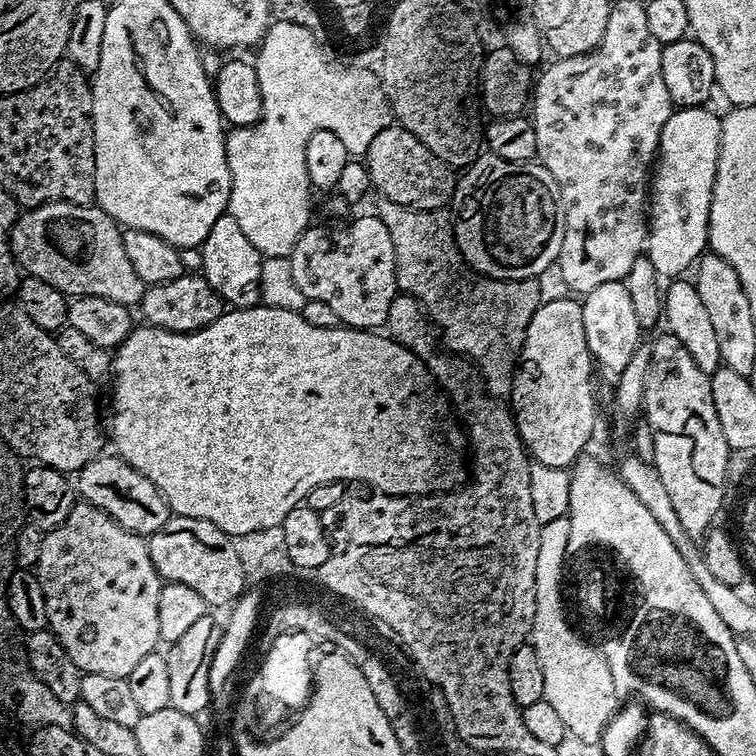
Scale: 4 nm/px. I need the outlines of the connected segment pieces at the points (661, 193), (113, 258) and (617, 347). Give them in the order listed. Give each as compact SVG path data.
M698 106L690 108L675 109L667 119L666 125L663 126L662 138L660 139L660 150L658 153L658 165L654 174L654 181L652 184L652 201L650 204L650 225L648 242L646 245L646 254L652 264L653 271L663 279L673 280L685 275L695 265L695 262L702 256L709 245L708 239L708 224L709 224L709 212L712 209L712 196L713 186L716 184L717 174L717 160L720 157L720 144L721 144L721 126L723 121L721 117L716 116L709 107Z
M53 200L39 208L25 211L11 228L10 247L13 256L21 265L28 264L27 271L40 280L56 287L68 298L97 296L115 304L139 305L146 285L130 264L121 225L117 224L103 208L91 203L72 204L69 200Z
M623 280L602 282L602 286L594 286L583 297L584 325L586 338L592 351L593 361L604 368L609 368L612 374L626 370L630 358L634 358L636 349L641 347L642 330L638 326L638 317L634 314L634 305L630 298L630 290L626 290Z

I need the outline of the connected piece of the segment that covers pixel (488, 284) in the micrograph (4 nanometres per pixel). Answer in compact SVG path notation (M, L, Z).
M381 199L379 203L380 221L386 226L386 230L390 230L390 238L394 242L399 283L403 287L405 284L409 293L419 294L421 305L429 313L439 310L440 303L447 298L448 292L456 292L448 309L440 316L445 342L453 348L453 353L463 354L465 357L473 356L468 357L473 361L480 360L479 367L482 372L484 367L483 375L486 377L487 387L493 393L507 393L510 388L509 377L514 372L512 355L515 352L517 355L523 349L528 324L542 303L540 288L536 285L539 283L532 278L476 278L465 292L460 292L467 286L468 280L460 273L462 257L454 247L454 232L449 221L447 224L436 212L417 212L414 208L403 208L385 199Z

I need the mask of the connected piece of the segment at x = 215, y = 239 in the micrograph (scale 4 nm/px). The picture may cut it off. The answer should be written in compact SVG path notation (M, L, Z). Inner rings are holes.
M226 214L214 222L214 227L210 229L210 234L206 234L202 247L198 255L204 263L202 275L221 297L225 305L232 308L254 308L261 303L260 287L262 286L262 262L261 256L254 242L242 234L242 226L231 214Z

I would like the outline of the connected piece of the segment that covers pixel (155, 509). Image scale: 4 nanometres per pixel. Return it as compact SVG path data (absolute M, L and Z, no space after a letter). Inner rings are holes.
M119 455L97 456L85 468L80 469L78 479L80 479L80 492L84 495L81 497L87 503L97 504L105 512L109 512L131 532L155 536L156 532L162 530L162 526L166 526L170 519L167 497L154 482L150 482L150 478L146 478L146 474L142 474L137 468L121 460Z

